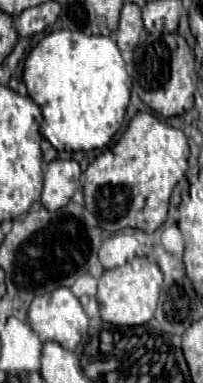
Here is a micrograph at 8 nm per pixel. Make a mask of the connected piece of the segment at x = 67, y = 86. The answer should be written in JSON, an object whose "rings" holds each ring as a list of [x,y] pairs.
{"rings":[[[59,29],[45,35],[39,45],[29,53],[23,67],[23,81],[29,97],[41,107],[43,123],[41,135],[57,151],[89,151],[107,147],[115,133],[121,129],[125,109],[129,103],[129,74],[125,69],[121,51],[111,37],[83,35],[81,31]]]}

